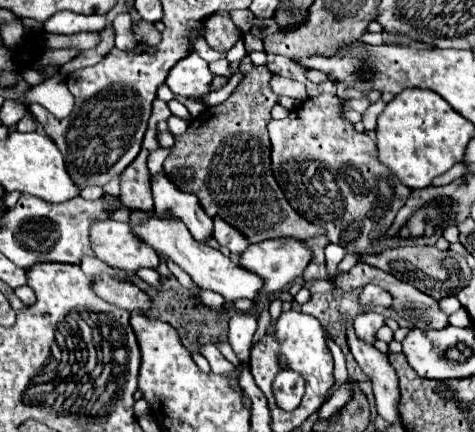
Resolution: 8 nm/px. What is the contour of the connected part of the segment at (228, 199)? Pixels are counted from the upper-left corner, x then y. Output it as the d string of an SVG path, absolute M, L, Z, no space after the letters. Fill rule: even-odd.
M246 62L244 66L240 66L240 70L246 72L246 78L240 82L236 92L226 102L206 108L198 118L192 120L192 124L182 136L176 136L176 144L164 162L166 176L170 176L172 184L182 188L184 192L198 196L198 202L202 204L202 208L210 218L218 214L228 224L234 224L234 228L238 228L250 244L270 240L270 238L284 238L284 236L308 240L326 234L324 228L310 224L308 220L298 216L298 212L294 212L284 192L280 190L278 182L274 180L270 168L270 136L266 124L270 122L270 110L278 104L278 94L274 94L270 88L268 68L250 66Z

